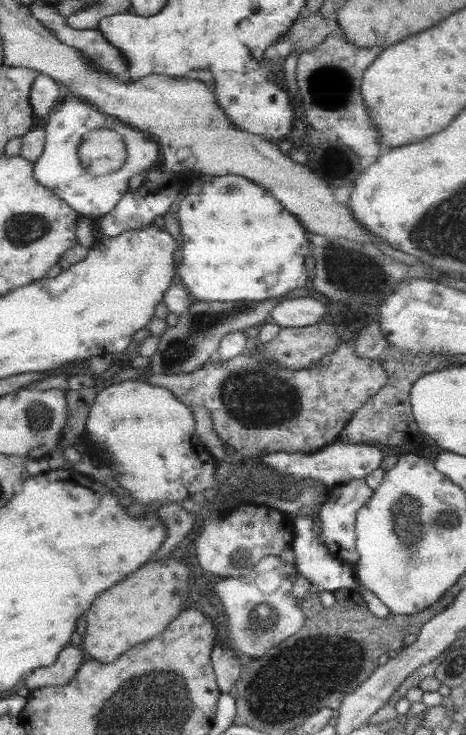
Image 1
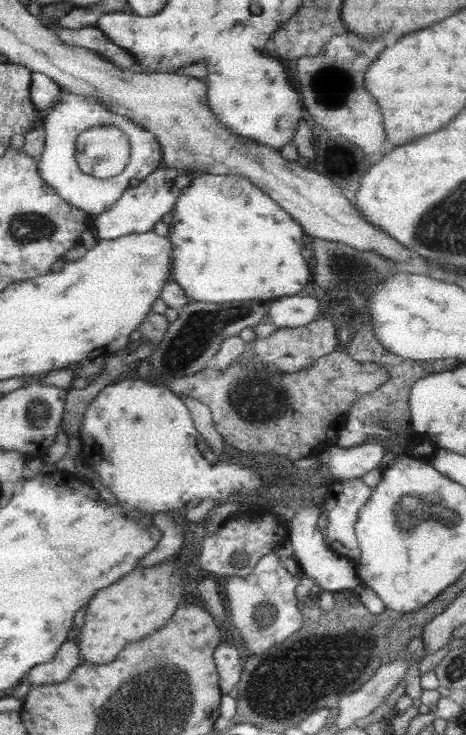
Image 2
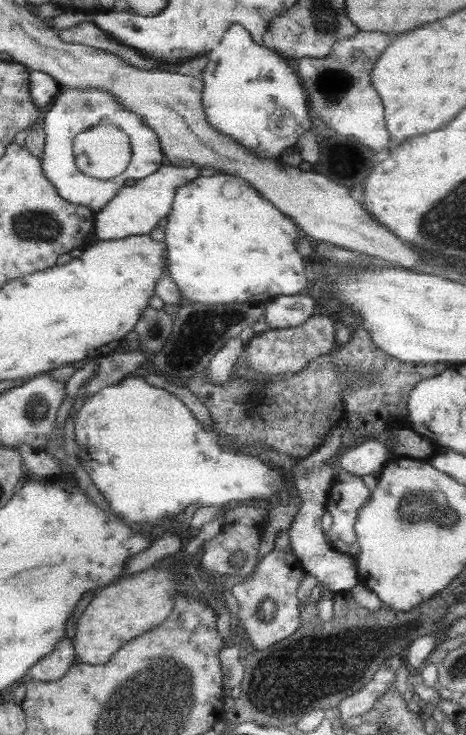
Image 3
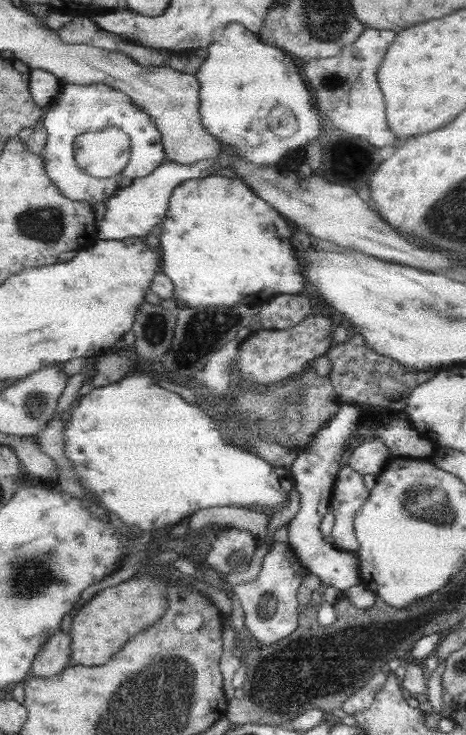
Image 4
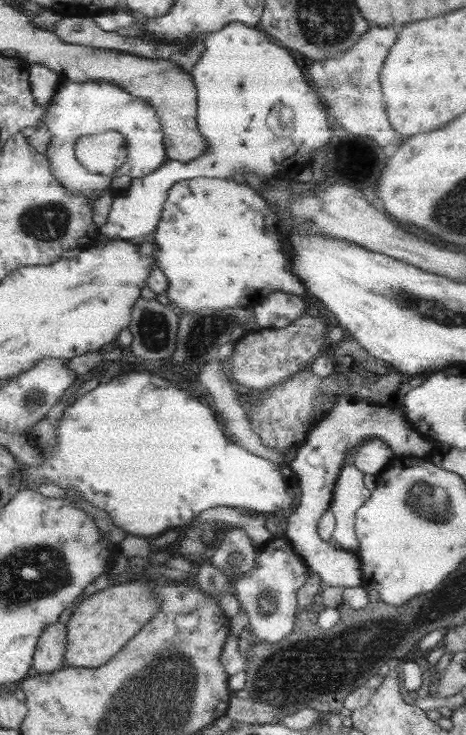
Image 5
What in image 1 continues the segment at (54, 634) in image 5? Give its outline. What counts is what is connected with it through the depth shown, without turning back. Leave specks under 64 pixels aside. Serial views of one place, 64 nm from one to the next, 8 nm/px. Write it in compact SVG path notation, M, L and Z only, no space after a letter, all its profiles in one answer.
M68 644L58 653L58 658L52 665L38 667L31 671L26 677L26 688L33 691L43 686L68 684L85 659L80 646Z

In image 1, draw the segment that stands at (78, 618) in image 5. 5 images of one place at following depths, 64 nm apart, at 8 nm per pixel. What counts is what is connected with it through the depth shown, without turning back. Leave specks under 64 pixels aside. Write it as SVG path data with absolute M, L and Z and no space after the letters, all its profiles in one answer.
M166 555L156 562L146 561L146 564L136 572L128 574L124 582L112 586L110 590L104 590L94 602L94 616L92 616L92 606L86 612L88 624L80 646L85 658L110 664L130 647L140 645L160 634L176 615L191 603L189 572L188 566L171 555Z

